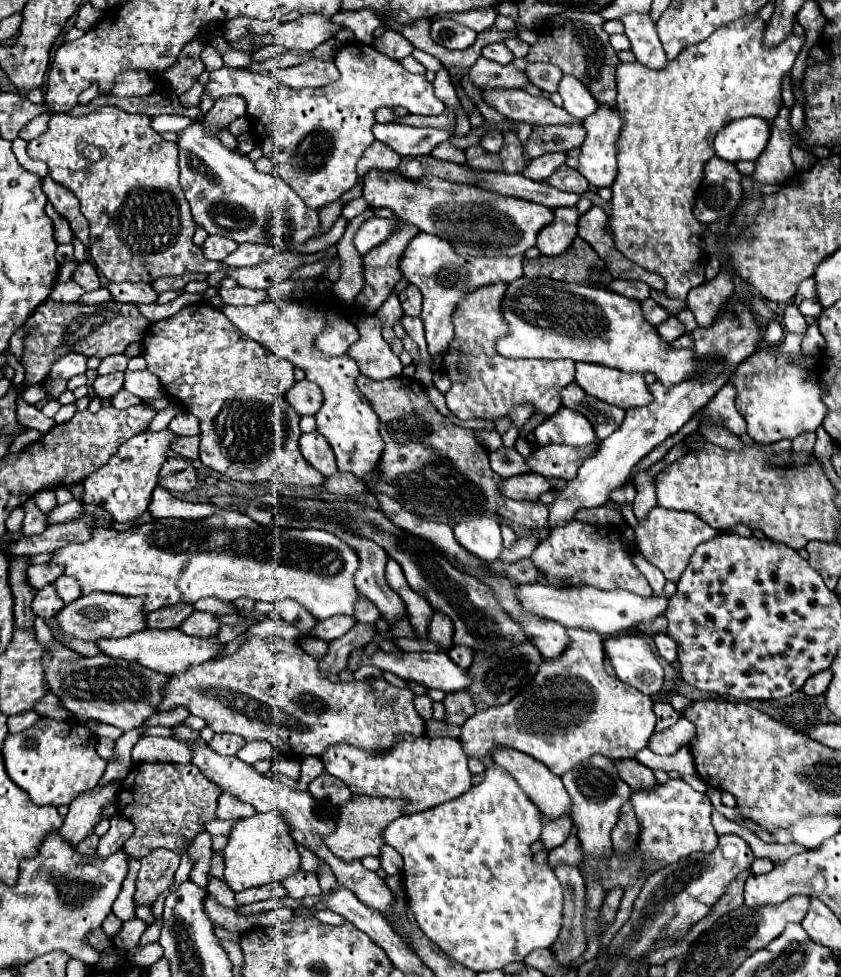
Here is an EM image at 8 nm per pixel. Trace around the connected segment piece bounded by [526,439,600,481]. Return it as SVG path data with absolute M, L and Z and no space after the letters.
M596 439L588 447L570 447L570 445L546 445L532 453L526 461L528 467L544 477L560 477L560 479L574 479L578 467L588 459L594 457L598 451L600 441Z

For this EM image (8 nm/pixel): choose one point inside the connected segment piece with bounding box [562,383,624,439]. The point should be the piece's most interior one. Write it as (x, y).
(605, 418)

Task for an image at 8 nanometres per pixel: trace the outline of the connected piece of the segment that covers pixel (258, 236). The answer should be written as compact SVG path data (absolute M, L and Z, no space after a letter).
M196 121L184 131L178 131L178 153L180 153L180 185L184 189L184 195L190 203L192 217L196 225L200 225L208 235L222 235L236 243L262 243L262 245L274 245L274 243L304 243L312 237L312 231L318 229L318 213L314 209L308 209L304 201L286 185L280 183L274 175L260 173L254 169L254 163L230 149L226 149L220 139L214 139L214 135L206 133L206 123Z

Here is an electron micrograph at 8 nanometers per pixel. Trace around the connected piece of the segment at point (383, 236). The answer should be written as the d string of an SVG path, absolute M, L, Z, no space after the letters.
M372 217L372 219L364 221L362 227L358 229L356 237L354 237L354 245L356 245L358 253L366 255L370 249L374 249L380 243L384 243L398 229L398 225L400 225L398 219Z

